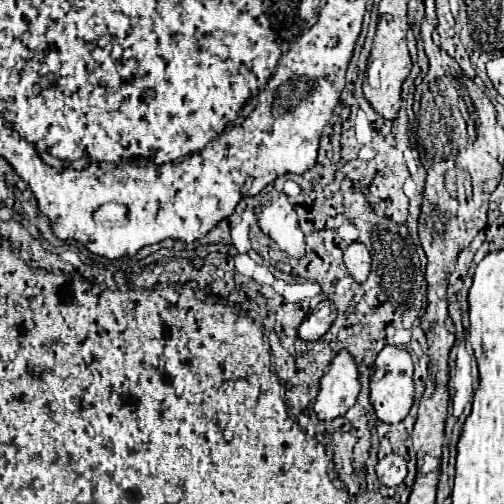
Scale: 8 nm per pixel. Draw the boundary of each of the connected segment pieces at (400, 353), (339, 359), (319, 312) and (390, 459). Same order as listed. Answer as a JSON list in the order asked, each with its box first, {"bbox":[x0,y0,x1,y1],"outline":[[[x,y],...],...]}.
[{"bbox":[370,346,414,424],"outline":[[[384,346],[374,362],[372,376],[370,376],[370,404],[376,416],[386,424],[396,424],[408,416],[412,398],[414,398],[414,382],[412,382],[410,354],[398,346]]]},{"bbox":[314,350,360,420],"outline":[[[340,350],[320,382],[320,392],[314,402],[318,420],[334,420],[344,416],[354,406],[358,392],[360,382],[356,362],[346,350]]]},{"bbox":[298,300,336,342],"outline":[[[324,300],[304,318],[304,322],[298,328],[298,338],[314,342],[328,332],[334,320],[336,320],[336,306],[330,300]]]},{"bbox":[376,454,406,486],"outline":[[[390,454],[376,464],[376,478],[384,486],[398,486],[406,478],[406,460],[398,454]]]}]

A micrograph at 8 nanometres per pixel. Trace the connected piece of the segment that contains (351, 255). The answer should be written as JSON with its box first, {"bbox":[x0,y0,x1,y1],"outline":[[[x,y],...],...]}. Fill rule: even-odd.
{"bbox":[344,244,370,282],"outline":[[[350,244],[344,250],[344,266],[348,268],[348,274],[356,280],[356,282],[364,282],[370,274],[370,254],[368,248],[364,244]]]}

